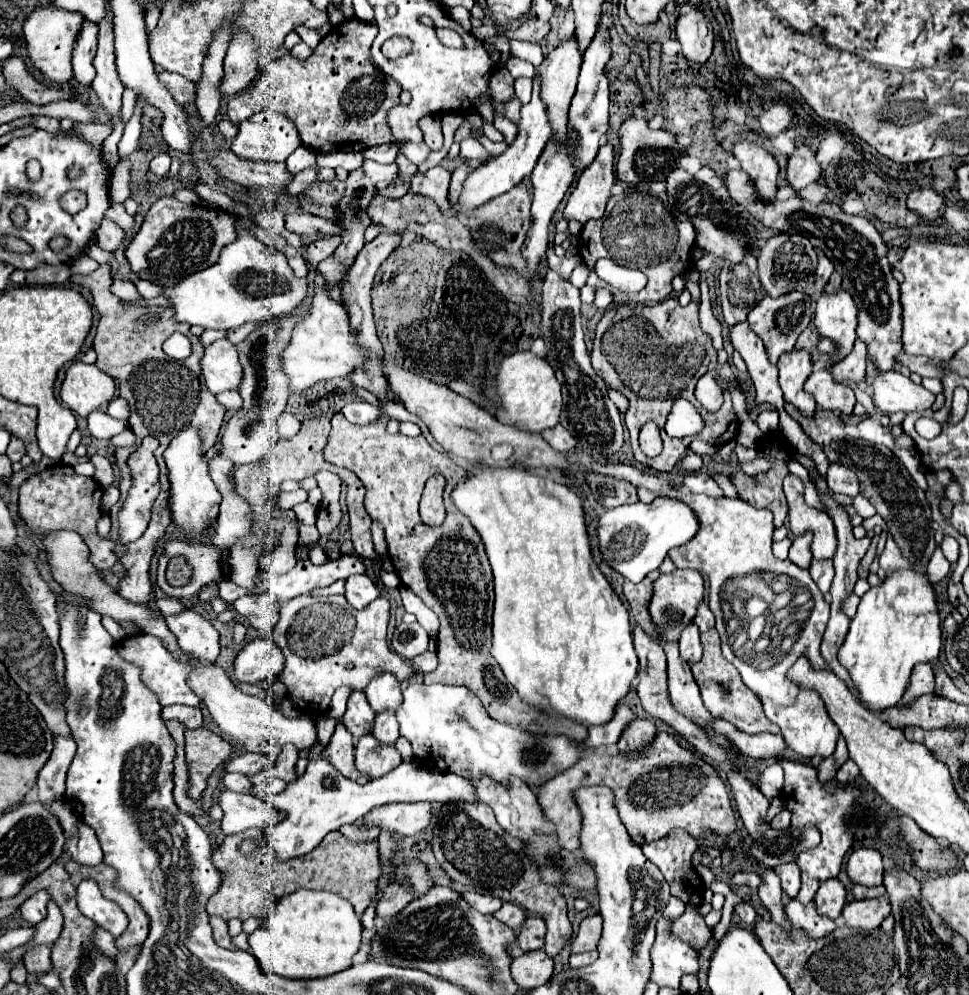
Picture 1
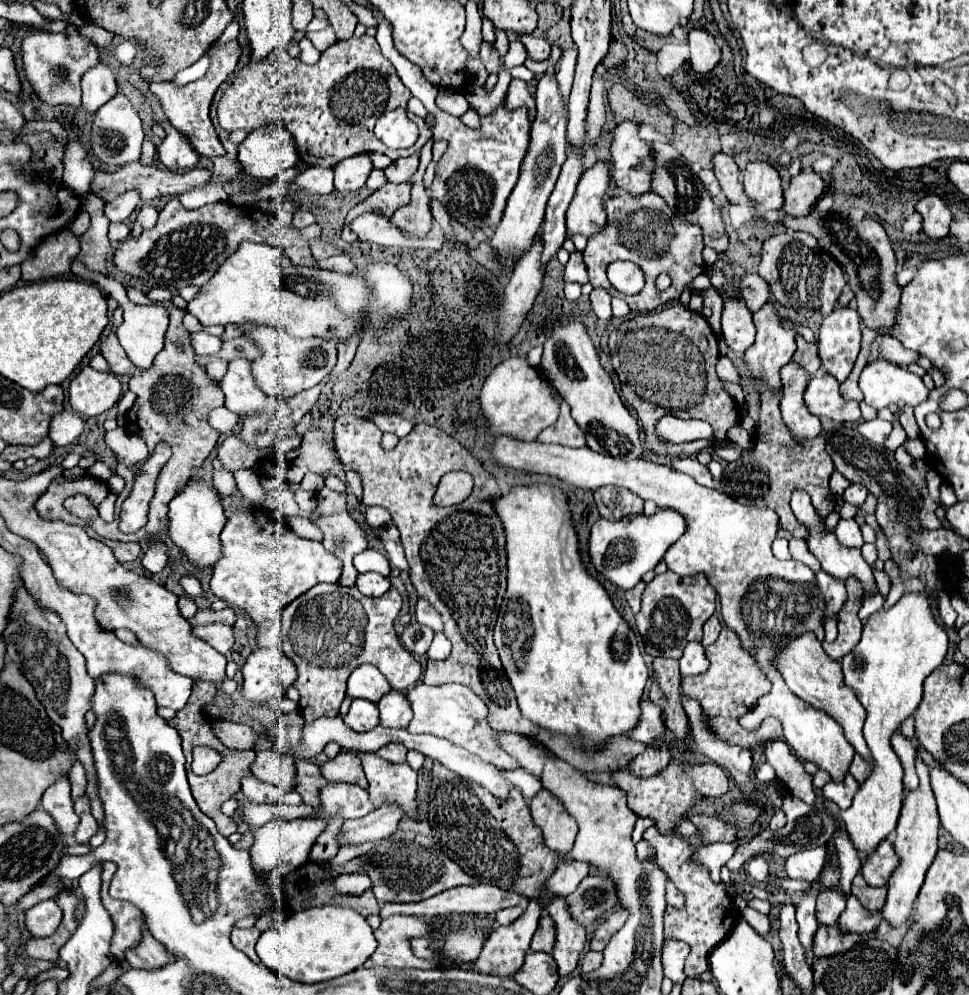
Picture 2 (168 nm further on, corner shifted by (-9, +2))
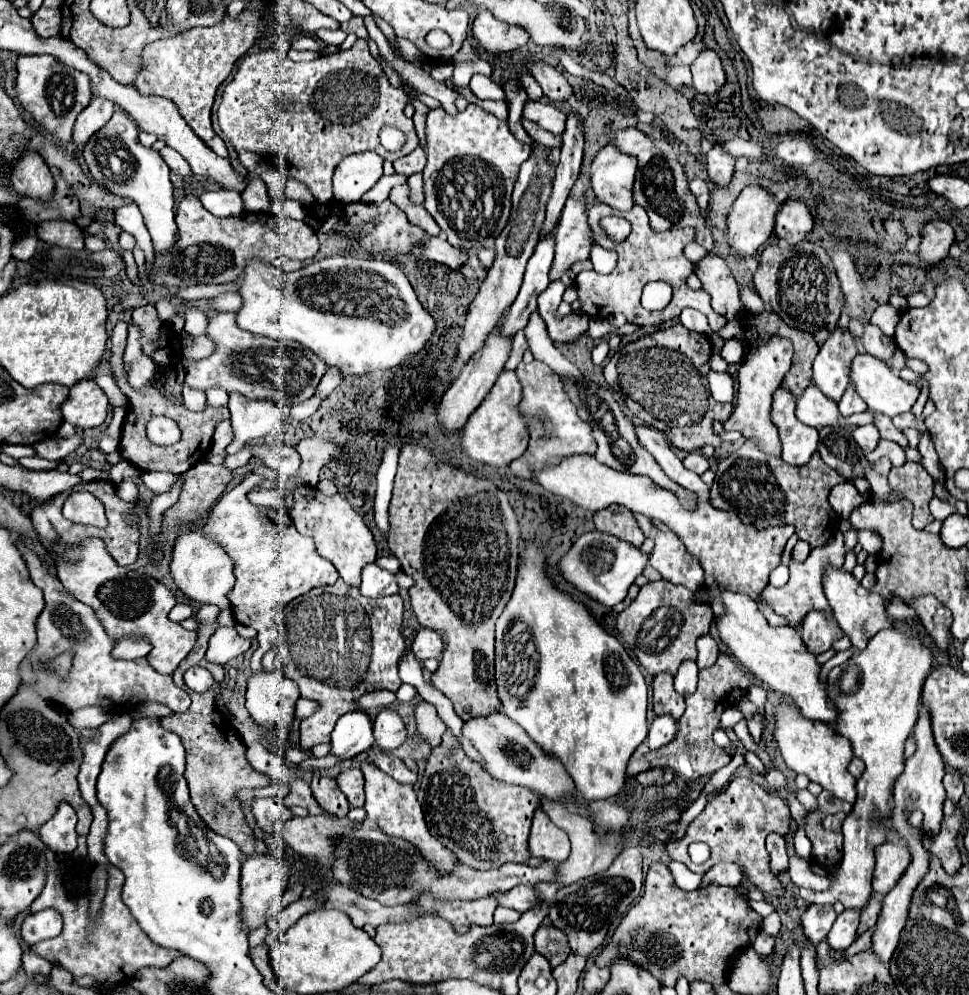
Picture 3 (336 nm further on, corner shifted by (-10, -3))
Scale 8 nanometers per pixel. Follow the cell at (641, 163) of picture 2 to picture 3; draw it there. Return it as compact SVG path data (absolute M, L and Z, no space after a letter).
M610 143L600 149L592 161L592 189L598 201L616 211L630 211L630 207L634 207L632 189L636 169L638 159L634 159L634 155L622 155L618 147L610 147Z

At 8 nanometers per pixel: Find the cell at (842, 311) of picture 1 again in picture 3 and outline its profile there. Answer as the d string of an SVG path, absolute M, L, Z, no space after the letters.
M836 327L836 331L830 333L830 337L820 347L818 357L814 359L814 385L834 401L842 397L850 383L848 373L854 355L858 355L856 339L848 329Z

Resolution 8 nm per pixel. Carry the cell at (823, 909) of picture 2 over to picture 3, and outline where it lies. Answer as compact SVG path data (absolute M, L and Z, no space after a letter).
M810 905L802 915L802 931L812 943L820 943L826 939L836 917L834 905Z

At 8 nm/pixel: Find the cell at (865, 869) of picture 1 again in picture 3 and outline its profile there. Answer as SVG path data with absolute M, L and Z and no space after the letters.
M884 843L876 849L876 869L872 889L878 895L886 895L894 883L902 877L910 863L910 851L904 845Z

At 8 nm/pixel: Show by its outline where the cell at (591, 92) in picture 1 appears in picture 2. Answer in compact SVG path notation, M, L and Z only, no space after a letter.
M567 154L561 176L555 184L555 190L549 196L545 220L539 230L539 240L543 242L541 264L547 268L551 258L557 254L561 244L565 242L565 210L575 194L577 178L583 174L583 154Z

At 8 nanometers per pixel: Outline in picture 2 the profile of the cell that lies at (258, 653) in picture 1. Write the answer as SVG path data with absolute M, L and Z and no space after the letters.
M257 648L255 652L251 652L251 656L247 658L241 670L243 670L243 698L255 704L269 704L285 698L287 688L297 678L297 670L293 662L285 658L285 654L281 654L281 650L277 648Z

